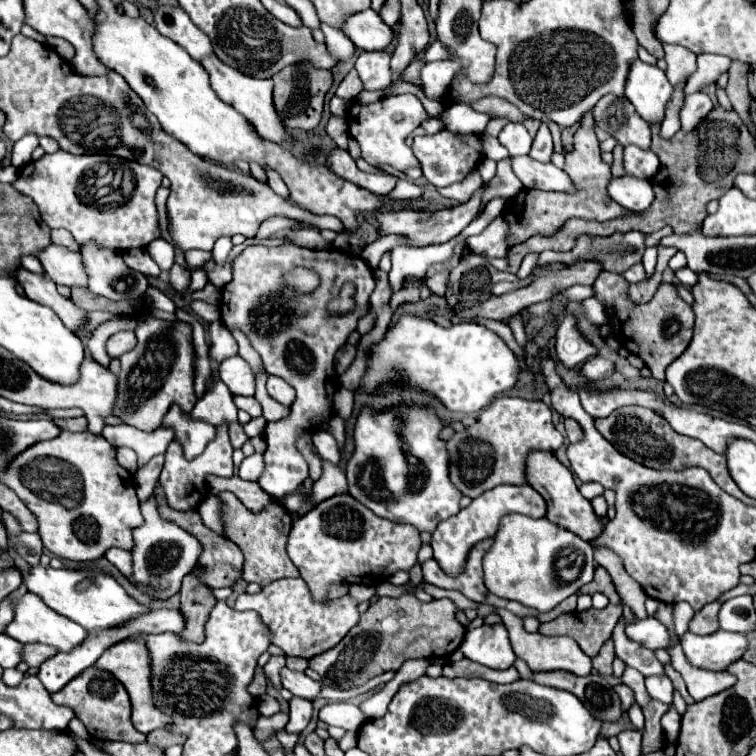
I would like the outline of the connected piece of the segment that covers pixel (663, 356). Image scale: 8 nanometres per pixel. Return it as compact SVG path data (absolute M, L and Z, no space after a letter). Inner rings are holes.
M607 270L599 274L593 284L595 298L599 298L607 308L613 334L631 354L637 354L647 364L655 380L663 382L667 366L685 352L693 338L693 310L677 296L673 284L661 284L653 300L647 304L633 304L629 300L627 288L629 284L619 274Z

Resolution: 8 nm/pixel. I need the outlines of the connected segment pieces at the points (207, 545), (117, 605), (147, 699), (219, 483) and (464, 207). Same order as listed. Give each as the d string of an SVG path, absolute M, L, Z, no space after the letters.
M157 482L155 486L155 496L159 500L159 512L165 520L169 522L175 522L177 526L181 526L185 532L193 534L201 546L203 546L203 552L199 554L199 560L197 560L197 566L195 566L195 574L199 576L199 580L209 586L209 588L221 588L221 586L231 586L233 582L237 582L241 578L241 566L243 566L243 552L239 550L239 546L235 542L231 542L229 538L221 536L221 534L215 534L213 530L209 530L203 522L201 522L201 516L197 510L189 510L189 512L179 512L179 510L173 510L167 506L165 502L165 496L163 496L163 490L161 490L161 484Z
M37 564L35 568L29 566L23 574L23 584L29 592L37 594L49 608L53 608L57 614L67 616L81 624L85 630L107 630L115 628L117 624L123 624L143 612L149 612L147 606L137 604L127 592L115 582L113 576L107 576L103 572L91 572L91 584L83 590L79 588L79 582L83 580L85 570L69 570L69 568L51 568Z
M135 638L135 640L123 640L115 646L111 646L103 656L101 660L95 662L97 668L103 668L103 670L111 670L115 678L121 680L121 684L127 688L129 696L131 696L131 704L133 704L133 714L131 714L131 722L133 726L143 732L143 734L149 734L157 728L167 728L171 726L171 716L165 716L153 702L153 692L151 692L151 656L149 656L149 650L147 650L147 644L145 640L141 638Z
M211 474L211 476L207 476L207 484L213 494L219 494L223 490L231 490L233 494L237 494L241 498L241 502L251 512L259 512L265 504L269 504L269 498L275 500L271 494L267 494L263 488L259 488L257 482L247 482L247 480L241 480L239 476L221 478L221 476Z
M479 188L475 192L475 196L467 202L467 204L459 204L455 208L445 208L445 210L439 210L439 212L427 212L427 210L399 210L399 212L383 212L383 214L377 214L377 222L379 222L379 228L377 228L377 234L379 238L381 236L387 236L387 234L397 234L397 236L403 236L409 240L411 246L429 246L429 244L445 244L449 242L451 238L455 238L457 234L461 234L461 230L471 224L471 220L481 212L481 194L483 194L483 188Z

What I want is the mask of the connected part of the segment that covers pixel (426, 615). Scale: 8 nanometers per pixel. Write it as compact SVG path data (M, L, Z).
M405 592L399 598L379 598L365 614L361 614L359 624L351 628L337 648L323 652L323 656L315 656L315 660L309 660L309 668L321 676L325 686L347 690L351 686L361 686L383 672L397 672L405 660L449 658L465 636L465 628L457 620L457 610L459 608L449 598L431 600L425 604L411 592Z

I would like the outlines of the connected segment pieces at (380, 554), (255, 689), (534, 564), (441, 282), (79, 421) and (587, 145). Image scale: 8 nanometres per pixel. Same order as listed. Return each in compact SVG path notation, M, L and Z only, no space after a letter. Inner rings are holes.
M343 494L323 500L307 516L295 520L289 532L287 554L299 568L301 578L315 600L323 600L331 582L379 586L397 570L411 570L417 562L419 546L421 540L417 528L379 518L353 496Z
M257 666L257 668L255 668L255 676L253 676L251 684L249 684L249 694L251 694L253 698L259 698L261 694L265 694L265 688L267 688L267 680L265 680L263 668Z
M507 514L501 518L495 542L483 556L483 580L487 590L499 598L515 600L527 608L535 608L537 612L549 612L571 594L577 594L581 586L593 580L593 572L595 560L589 542L569 530L563 530L547 518L535 520L521 514ZM563 552L569 554L569 558L565 558L565 568L563 562L557 564L557 554L561 560ZM563 570L577 574L571 582L565 582L561 578Z
M444 269L441 272L435 274L433 277L427 278L427 286L429 286L432 293L439 296L445 295L449 272L449 269Z
M81 416L81 418L73 418L73 420L61 420L61 418L55 418L53 420L61 430L69 430L69 432L85 432L87 430L87 418Z
M591 114L583 116L581 128L575 134L575 144L573 150L565 154L565 172L569 174L571 182L575 184L575 192L543 192L543 190L521 190L517 196L513 196L503 212L501 218L509 224L509 246L517 246L531 236L553 236L563 228L563 224L569 218L583 218L583 220L613 220L615 216L625 216L627 210L623 210L619 204L615 204L607 196L607 184L611 180L611 168L601 160L601 150L599 150L599 140L593 134L593 120Z

